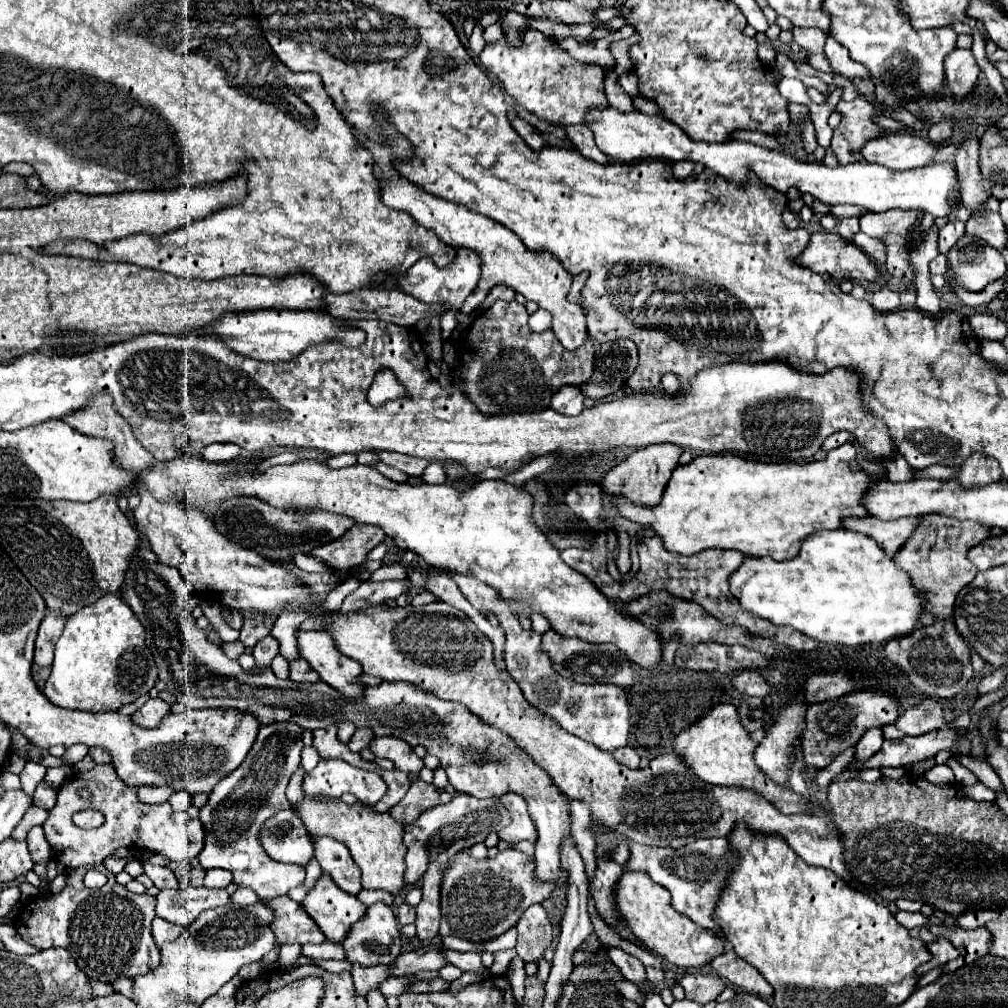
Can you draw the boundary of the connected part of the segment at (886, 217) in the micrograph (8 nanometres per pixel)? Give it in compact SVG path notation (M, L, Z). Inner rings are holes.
M890 209L884 213L866 213L860 217L860 229L870 235L882 239L886 233L908 235L918 229L924 213L922 211L902 211Z

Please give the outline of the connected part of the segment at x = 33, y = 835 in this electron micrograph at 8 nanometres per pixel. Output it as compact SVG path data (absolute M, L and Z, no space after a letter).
M30 829L28 837L26 837L26 843L28 843L28 849L30 849L30 855L32 855L34 863L44 863L46 865L52 859L52 849L50 849L42 829Z

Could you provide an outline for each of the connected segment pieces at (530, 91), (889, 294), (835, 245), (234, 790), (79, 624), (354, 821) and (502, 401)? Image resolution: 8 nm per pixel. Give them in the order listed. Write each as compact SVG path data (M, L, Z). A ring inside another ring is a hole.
M528 29L522 47L510 47L504 41L506 39L486 45L480 53L480 63L502 83L506 93L518 105L534 113L538 119L552 125L576 125L584 123L584 113L588 113L588 109L610 107L604 93L602 67L576 61L556 41L544 37L536 29Z
M880 289L876 291L872 297L870 297L870 303L874 309L878 311L892 311L892 309L898 309L900 307L900 299L898 299L898 293L890 291L890 289Z
M830 231L814 233L808 247L798 257L798 263L816 273L830 273L836 279L848 279L848 281L878 281L878 279L882 279L882 273L876 267L876 263L858 245L854 245L852 241L846 241L838 233L830 233Z
M276 721L262 725L244 763L212 789L206 805L200 809L200 821L206 831L204 849L198 855L200 865L204 869L218 867L230 871L238 889L250 887L262 899L286 895L290 889L302 885L306 875L304 867L300 865L284 865L272 861L260 845L260 829L264 821L274 817L274 813L278 813L280 809L290 809L286 787L290 777L300 767L300 753L304 749L302 731L304 729L296 723ZM228 797L258 797L258 801L254 801L252 805L246 805L244 801L230 805Z
M104 595L100 601L76 611L56 641L52 675L42 693L58 707L80 711L118 711L154 687L158 679L150 649L144 643L146 629L132 609L118 595Z
M304 797L298 803L298 813L312 837L332 837L344 843L350 849L352 859L362 871L362 887L364 889L384 889L392 897L398 897L406 891L406 845L402 841L402 823L394 821L390 813L374 813L372 807L356 801L354 805L346 805L340 799L318 801Z
M498 300L490 309L486 309L482 315L478 315L468 331L466 337L466 351L460 359L458 369L452 373L456 377L464 379L464 393L476 401L476 407L484 415L498 415L498 413L534 413L542 411L550 405L550 397L554 391L558 391L562 385L574 385L582 387L594 371L594 343L588 339L576 353L568 353L555 337L553 331L534 333L528 325L529 314L524 305L517 301Z

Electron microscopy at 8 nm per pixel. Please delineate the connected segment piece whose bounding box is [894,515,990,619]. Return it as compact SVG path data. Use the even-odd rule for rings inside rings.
M928 515L920 519L920 527L914 531L914 535L906 541L906 545L894 555L896 565L904 571L910 573L912 583L916 587L924 587L928 591L926 595L926 611L934 613L938 619L948 619L954 607L954 599L960 593L962 587L966 587L978 573L976 565L972 565L968 561L968 549L972 549L974 545L982 543L988 537L990 527L982 525L982 523L974 523L974 521L958 521L958 519L948 519L944 515Z

